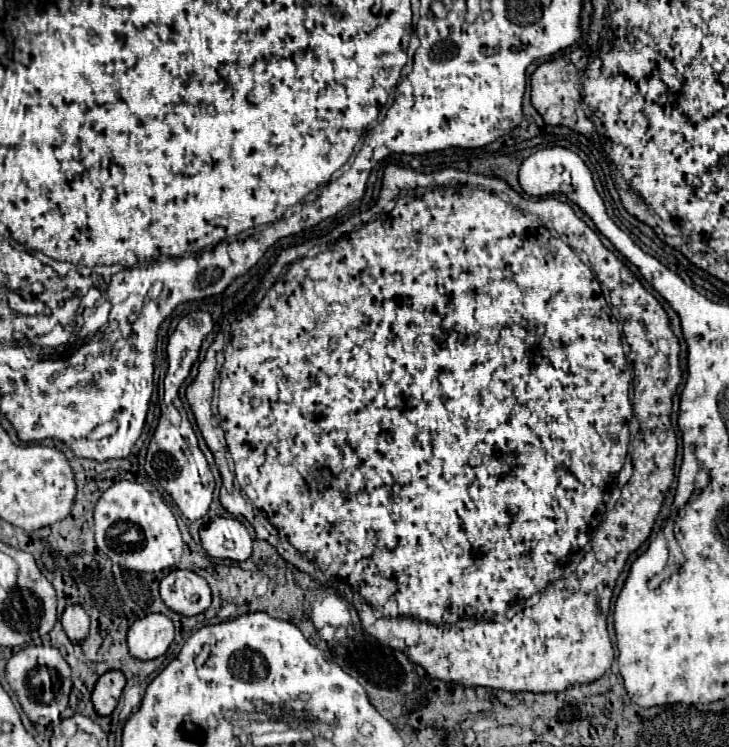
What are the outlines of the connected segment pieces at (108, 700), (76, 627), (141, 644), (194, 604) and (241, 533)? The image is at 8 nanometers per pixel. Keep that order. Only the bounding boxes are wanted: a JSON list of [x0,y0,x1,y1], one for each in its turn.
[[92,670,126,716],[62,606,90,644],[128,614,174,660],[160,570,212,616],[200,518,252,562]]

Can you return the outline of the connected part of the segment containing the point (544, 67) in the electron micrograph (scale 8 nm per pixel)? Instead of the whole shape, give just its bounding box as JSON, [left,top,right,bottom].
[532,52,594,136]

